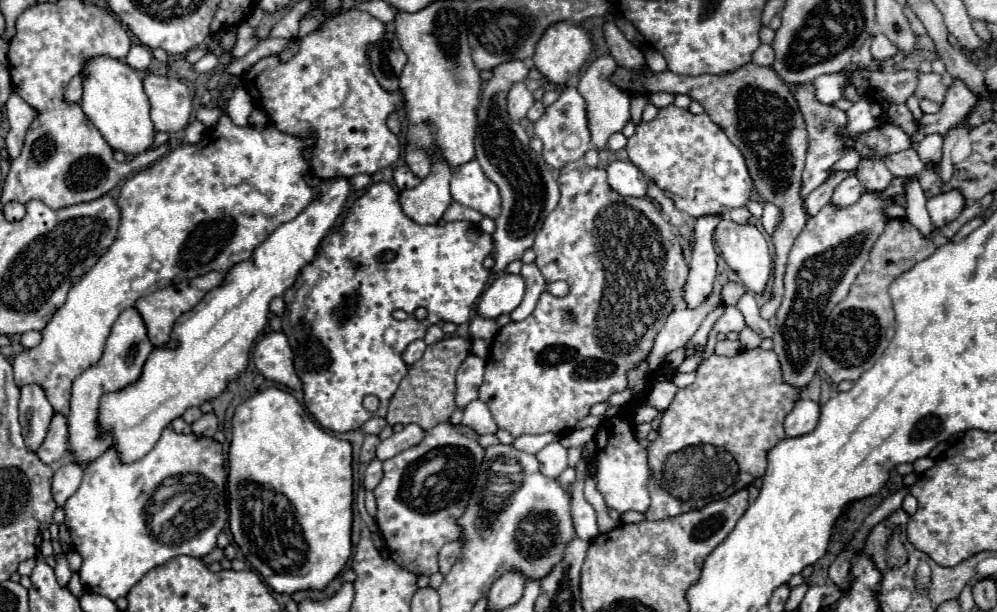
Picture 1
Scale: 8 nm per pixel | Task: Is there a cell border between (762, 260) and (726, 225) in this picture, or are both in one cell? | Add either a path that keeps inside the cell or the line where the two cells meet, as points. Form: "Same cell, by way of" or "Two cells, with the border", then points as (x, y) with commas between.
Same cell, by way of (741, 233)

